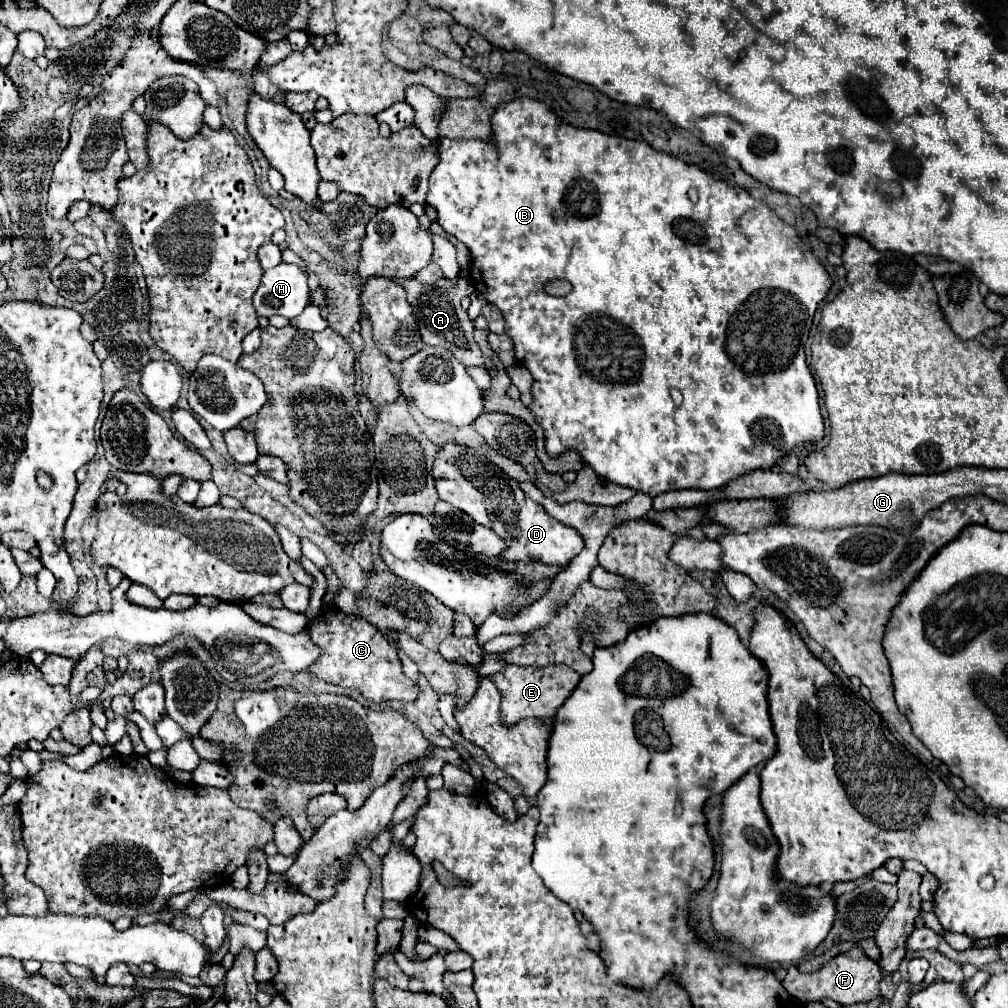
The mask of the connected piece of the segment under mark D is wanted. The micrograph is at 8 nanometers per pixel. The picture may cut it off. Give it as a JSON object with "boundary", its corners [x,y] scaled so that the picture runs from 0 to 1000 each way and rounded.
{"boundary":[[[441,439],[436,443],[428,469],[438,497],[463,509],[503,537],[503,545],[499,547],[501,555],[531,555],[545,561],[561,561],[574,551],[578,539],[576,531],[568,527],[568,523],[549,515],[541,505],[535,505],[535,499],[517,487],[513,475],[505,473],[485,457],[475,457],[471,447],[465,443],[453,439]]]}

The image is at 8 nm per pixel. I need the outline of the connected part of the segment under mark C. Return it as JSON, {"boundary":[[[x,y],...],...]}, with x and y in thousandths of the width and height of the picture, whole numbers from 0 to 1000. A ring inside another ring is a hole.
{"boundary":[[[320,604],[320,608],[309,618],[307,630],[322,646],[322,650],[318,650],[318,654],[311,662],[307,662],[307,668],[330,680],[354,684],[360,688],[362,693],[372,697],[386,693],[414,693],[416,684],[410,680],[408,674],[400,670],[394,642],[386,634],[382,634],[366,616],[344,612],[336,604]]]}

